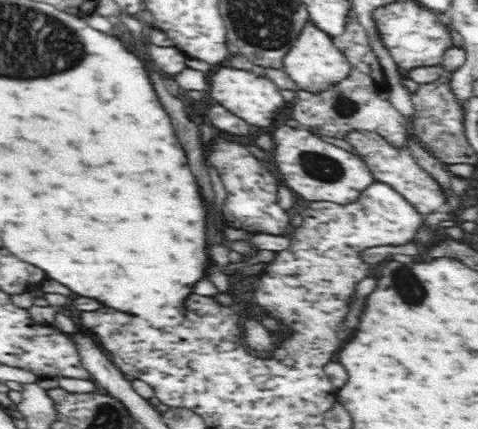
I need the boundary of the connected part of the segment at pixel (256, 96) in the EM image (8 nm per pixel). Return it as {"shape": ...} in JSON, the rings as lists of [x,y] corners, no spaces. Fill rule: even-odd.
{"shape":[[[219,68],[211,76],[211,96],[215,98],[217,104],[225,106],[235,116],[239,116],[253,126],[261,126],[261,128],[271,126],[279,110],[285,108],[281,88],[273,84],[271,80],[255,76],[253,72],[239,72],[233,68]]]}

